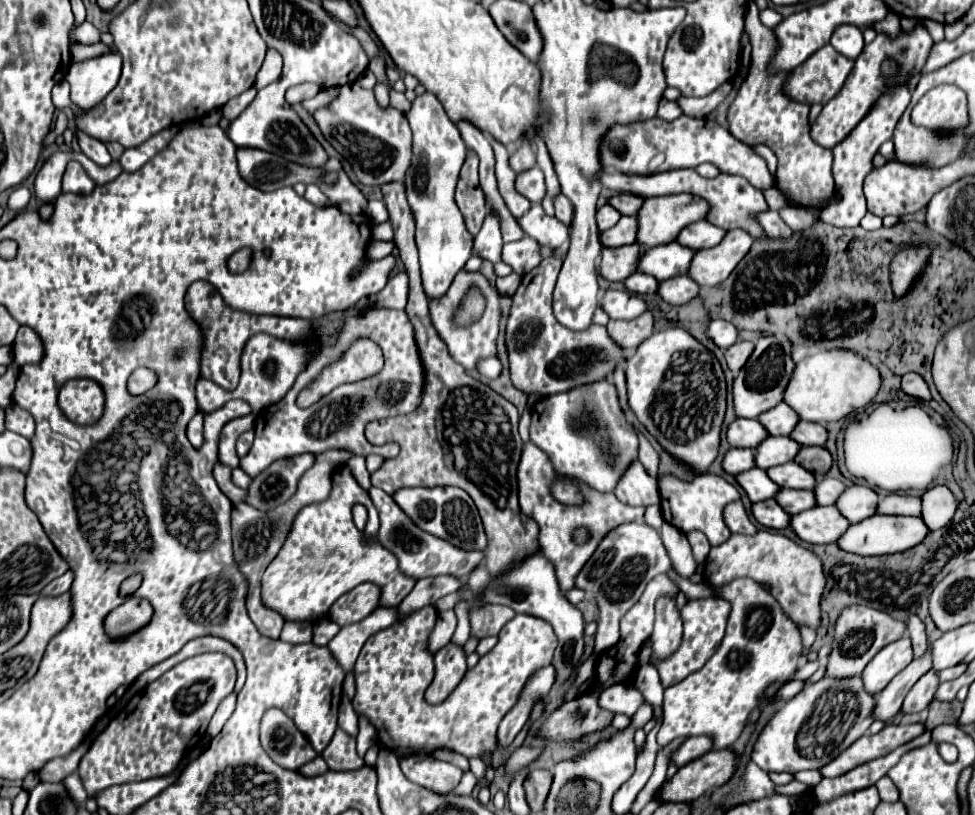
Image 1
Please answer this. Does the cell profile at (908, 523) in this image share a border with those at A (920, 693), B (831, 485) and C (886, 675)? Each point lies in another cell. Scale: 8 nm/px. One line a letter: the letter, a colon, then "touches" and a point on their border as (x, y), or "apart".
A: apart
B: apart
C: apart

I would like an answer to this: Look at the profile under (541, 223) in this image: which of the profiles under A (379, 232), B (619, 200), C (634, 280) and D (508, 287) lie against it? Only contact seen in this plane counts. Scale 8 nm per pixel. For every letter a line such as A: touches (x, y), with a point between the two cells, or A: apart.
A: apart
B: apart
C: apart
D: apart

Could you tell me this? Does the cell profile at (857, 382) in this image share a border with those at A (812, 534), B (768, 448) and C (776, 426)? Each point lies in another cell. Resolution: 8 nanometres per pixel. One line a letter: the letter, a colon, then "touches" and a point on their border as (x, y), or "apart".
A: apart
B: apart
C: touches (791, 409)

